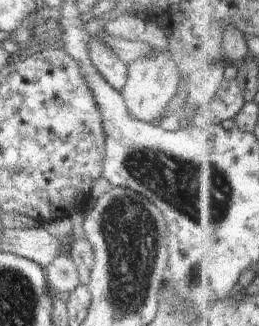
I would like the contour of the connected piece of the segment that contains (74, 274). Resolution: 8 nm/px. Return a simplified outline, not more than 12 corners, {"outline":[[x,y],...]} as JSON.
{"outline":[[66,248],[44,267],[53,292],[71,293],[78,270]]}

